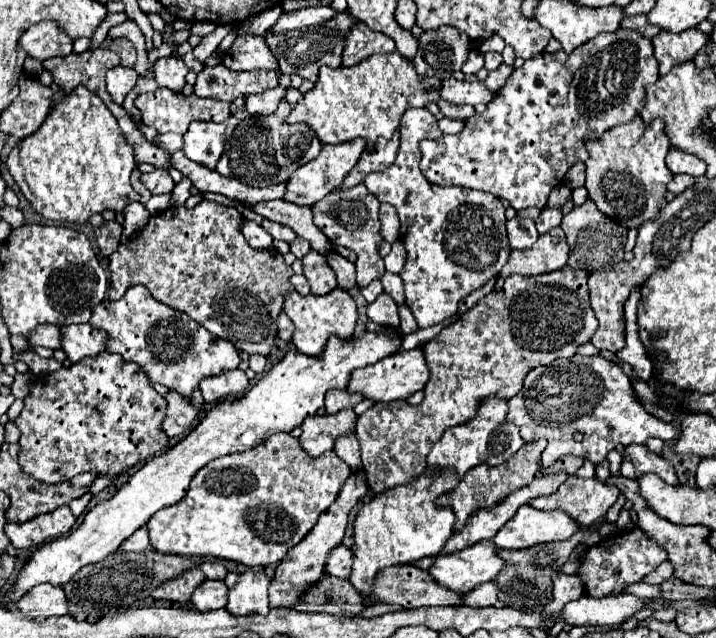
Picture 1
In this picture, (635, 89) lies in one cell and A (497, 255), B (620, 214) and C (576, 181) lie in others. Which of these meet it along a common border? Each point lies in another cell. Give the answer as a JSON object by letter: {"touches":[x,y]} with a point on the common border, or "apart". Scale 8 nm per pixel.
{"A":{"touches":[450,185]},"B":{"touches":[601,135]},"C":{"touches":[571,167]}}

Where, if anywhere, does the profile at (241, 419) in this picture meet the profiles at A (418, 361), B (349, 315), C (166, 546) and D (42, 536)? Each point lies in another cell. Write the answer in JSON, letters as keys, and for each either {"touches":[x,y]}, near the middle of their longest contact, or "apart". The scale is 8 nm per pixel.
{"A":{"touches":[368,365]},"B":{"touches":[324,347]},"C":{"touches":[208,463]},"D":{"touches":[55,538]}}

